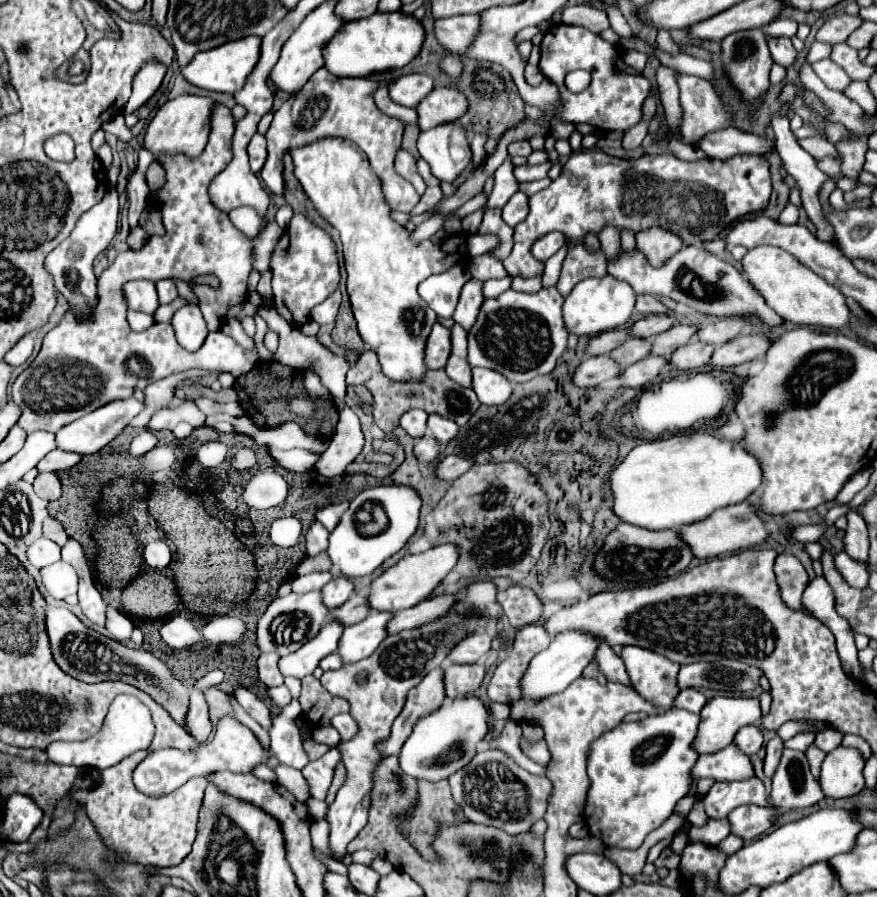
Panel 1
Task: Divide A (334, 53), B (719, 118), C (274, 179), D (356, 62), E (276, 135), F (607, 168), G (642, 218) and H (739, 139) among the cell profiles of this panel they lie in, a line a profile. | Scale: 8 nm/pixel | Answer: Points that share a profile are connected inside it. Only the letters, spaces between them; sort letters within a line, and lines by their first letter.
A D
B
C E
F G
H

